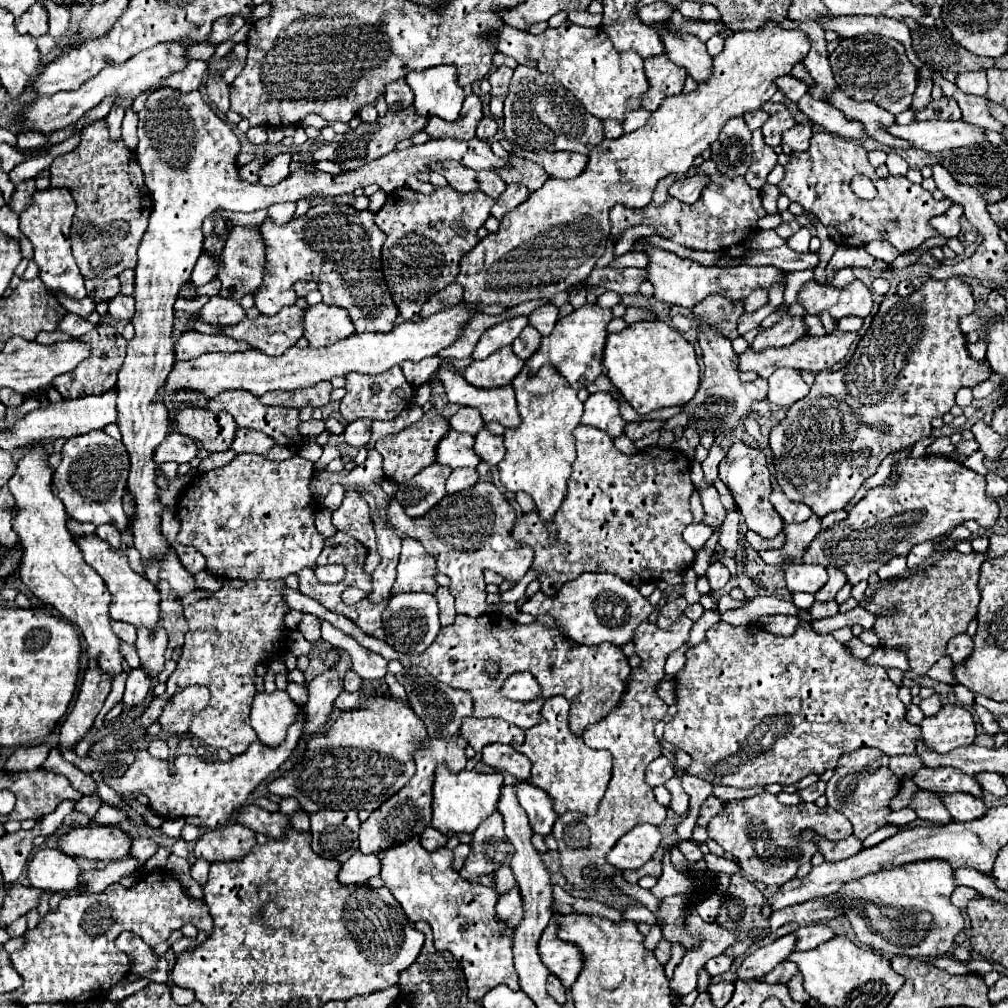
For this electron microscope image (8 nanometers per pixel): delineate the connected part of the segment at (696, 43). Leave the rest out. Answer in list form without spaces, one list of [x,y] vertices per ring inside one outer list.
[[[661,35],[667,55],[689,71],[697,83],[709,81],[713,75],[713,57],[707,53],[705,43],[693,35]]]

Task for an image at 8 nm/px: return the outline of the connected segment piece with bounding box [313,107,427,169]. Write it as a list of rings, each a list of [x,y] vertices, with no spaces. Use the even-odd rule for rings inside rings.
[[[389,107],[387,109],[387,115],[385,117],[379,117],[377,123],[365,123],[363,121],[357,129],[349,129],[347,133],[337,135],[335,141],[331,141],[331,143],[323,145],[321,149],[317,149],[313,153],[313,161],[315,163],[319,163],[319,161],[333,161],[341,169],[357,169],[361,165],[371,163],[371,161],[383,157],[385,153],[393,151],[395,149],[395,143],[399,143],[403,139],[409,139],[417,131],[423,131],[425,119],[427,117],[413,115],[413,107],[409,107],[409,111],[405,111],[405,115],[397,115],[397,111],[393,111],[393,107]]]

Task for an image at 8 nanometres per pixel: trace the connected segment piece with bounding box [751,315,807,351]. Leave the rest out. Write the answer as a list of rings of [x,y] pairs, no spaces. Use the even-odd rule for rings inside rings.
[[[783,315],[781,321],[765,331],[761,331],[755,341],[751,343],[753,351],[763,351],[767,347],[787,347],[789,343],[797,341],[805,331],[805,325],[803,325],[803,319],[797,317],[797,319],[791,319],[789,315]]]

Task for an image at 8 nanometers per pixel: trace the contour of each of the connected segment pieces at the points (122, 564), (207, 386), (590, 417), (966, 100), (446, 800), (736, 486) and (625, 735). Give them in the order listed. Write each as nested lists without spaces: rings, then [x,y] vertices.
[[[87,535],[87,537],[81,537],[79,541],[79,547],[85,555],[85,563],[89,567],[93,567],[101,579],[105,581],[109,593],[111,593],[111,607],[109,607],[109,615],[111,619],[115,621],[125,621],[125,623],[131,623],[135,627],[147,627],[147,629],[155,629],[157,623],[159,623],[159,617],[161,617],[161,611],[159,611],[159,591],[141,575],[137,575],[129,563],[127,563],[127,555],[123,549],[109,549],[109,545],[105,541],[101,541],[99,537],[95,535]]]
[[[463,305],[443,309],[441,313],[421,319],[421,321],[405,321],[399,323],[389,333],[353,333],[349,339],[341,339],[341,343],[313,349],[313,347],[289,347],[279,357],[265,355],[259,349],[251,349],[245,353],[207,353],[197,359],[177,361],[165,387],[165,401],[171,391],[177,389],[195,389],[215,397],[227,389],[247,389],[253,395],[263,395],[267,391],[293,391],[311,387],[319,381],[329,381],[337,375],[347,373],[367,373],[377,375],[387,371],[393,365],[401,365],[403,361],[421,361],[425,357],[437,355],[439,349],[453,345],[459,335],[459,329],[471,319],[469,311]]]
[[[593,393],[585,401],[585,413],[581,417],[583,425],[597,427],[605,431],[609,437],[617,439],[623,435],[625,421],[619,413],[619,403],[609,393]]]
[[[935,71],[932,74],[932,80],[943,89],[943,95],[949,95],[959,103],[965,121],[969,121],[973,125],[979,125],[979,127],[985,127],[989,131],[1001,131],[1003,129],[1003,123],[999,123],[997,119],[991,117],[985,97],[963,93],[955,83],[944,79],[940,73]]]
[[[439,767],[433,783],[433,827],[443,835],[459,835],[473,833],[483,819],[487,819],[493,811],[497,811],[497,803],[501,797],[503,775],[501,773],[477,773],[477,771],[461,771],[449,773],[445,767]]]
[[[737,441],[731,445],[729,453],[725,455],[725,459],[719,465],[719,477],[721,481],[731,489],[737,507],[743,511],[745,515],[745,523],[751,531],[759,533],[761,537],[773,539],[783,531],[783,519],[779,517],[779,513],[773,509],[769,495],[771,495],[771,473],[767,469],[767,461],[765,461],[765,453],[761,449],[753,449],[743,441]]]
[[[687,617],[677,619],[677,623],[669,629],[659,629],[649,621],[637,627],[633,643],[635,653],[641,657],[641,667],[635,669],[629,677],[629,687],[625,691],[625,699],[621,699],[621,707],[617,707],[617,711],[613,711],[613,715],[607,715],[601,723],[589,727],[589,731],[585,731],[583,735],[583,741],[589,747],[611,751],[613,777],[609,781],[607,793],[599,805],[597,815],[585,817],[581,813],[565,813],[553,825],[551,833],[559,843],[557,851],[561,857],[561,873],[575,891],[593,893],[615,873],[615,867],[607,863],[605,855],[621,839],[621,835],[625,835],[637,823],[661,825],[667,817],[667,809],[657,803],[653,787],[645,783],[647,765],[661,755],[661,745],[653,733],[653,727],[667,715],[667,705],[655,695],[655,685],[665,675],[663,665],[667,655],[687,643],[691,627],[693,621],[689,621]]]

